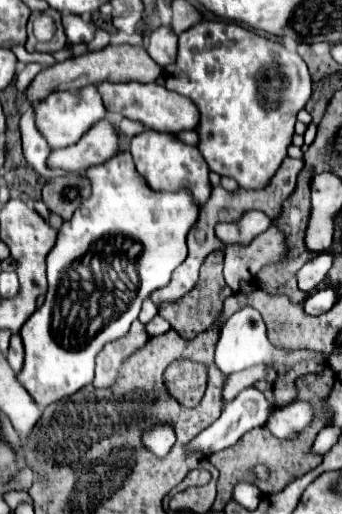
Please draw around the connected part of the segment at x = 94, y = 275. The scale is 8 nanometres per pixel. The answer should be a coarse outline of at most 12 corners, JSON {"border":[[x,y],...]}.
{"border":[[130,151],[46,257],[16,379],[40,407],[94,379],[188,255],[200,207]]}

